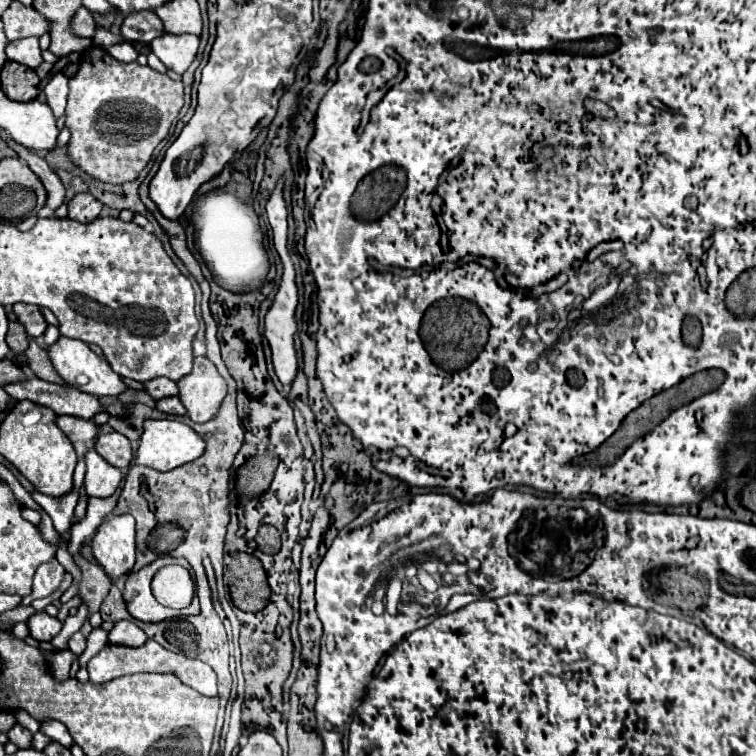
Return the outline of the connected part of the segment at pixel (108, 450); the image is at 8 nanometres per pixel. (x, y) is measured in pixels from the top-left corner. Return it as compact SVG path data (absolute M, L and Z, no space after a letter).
M105 433L99 435L95 443L95 451L113 467L125 469L133 461L133 451L131 451L131 441L123 437L121 433Z

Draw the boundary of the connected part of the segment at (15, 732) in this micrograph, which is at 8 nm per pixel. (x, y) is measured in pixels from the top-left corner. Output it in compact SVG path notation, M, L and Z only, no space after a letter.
M15 725L7 735L9 735L9 741L11 741L11 743L15 743L19 749L29 749L29 747L31 747L33 735L31 735L25 727Z

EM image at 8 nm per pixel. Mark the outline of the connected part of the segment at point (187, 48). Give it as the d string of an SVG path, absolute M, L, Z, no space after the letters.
M161 35L151 41L151 51L161 59L167 69L183 75L187 67L193 63L199 49L197 35Z

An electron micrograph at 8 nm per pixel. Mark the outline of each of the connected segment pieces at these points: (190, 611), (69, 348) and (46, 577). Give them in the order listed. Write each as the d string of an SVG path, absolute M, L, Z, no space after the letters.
M159 557L153 563L145 565L139 571L129 573L125 589L123 589L123 599L127 603L129 613L137 619L137 621L147 621L147 623L159 623L165 619L175 619L175 617L187 617L187 615L197 615L199 613L199 603L197 599L193 599L193 603L187 609L175 611L175 609L167 609L163 605L159 605L151 593L151 579L155 575L157 569L161 569L163 565L169 563L183 563L187 569L189 563L185 559L173 559L173 557Z
M59 337L59 341L55 345L49 347L49 357L53 361L53 367L57 369L57 373L75 389L83 389L87 393L93 393L97 397L105 397L105 395L121 395L123 391L127 391L127 385L123 383L123 379L111 369L111 365L95 355L87 343L79 341L79 339L67 339L67 337Z
M57 559L39 565L39 569L35 569L31 597L37 599L37 597L51 595L59 587L59 583L63 579L63 573L65 573L65 569L63 569L63 565L59 565Z

